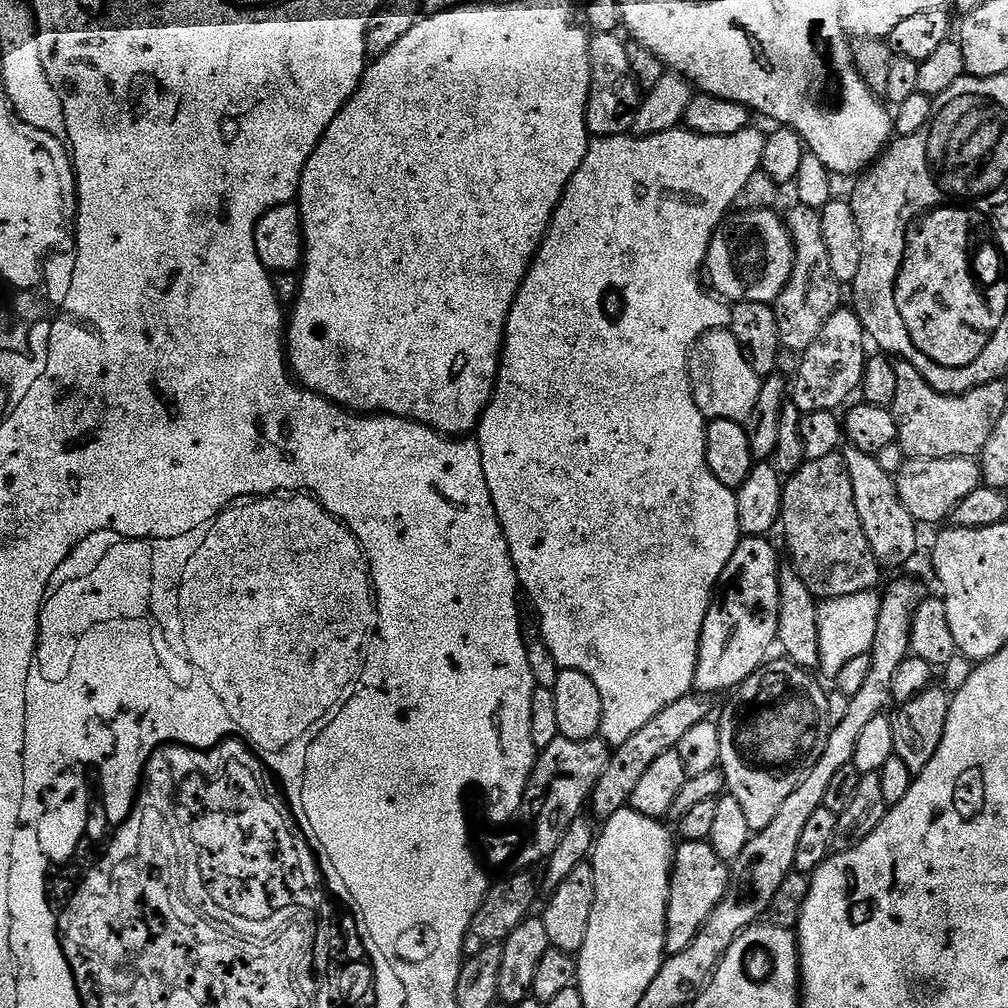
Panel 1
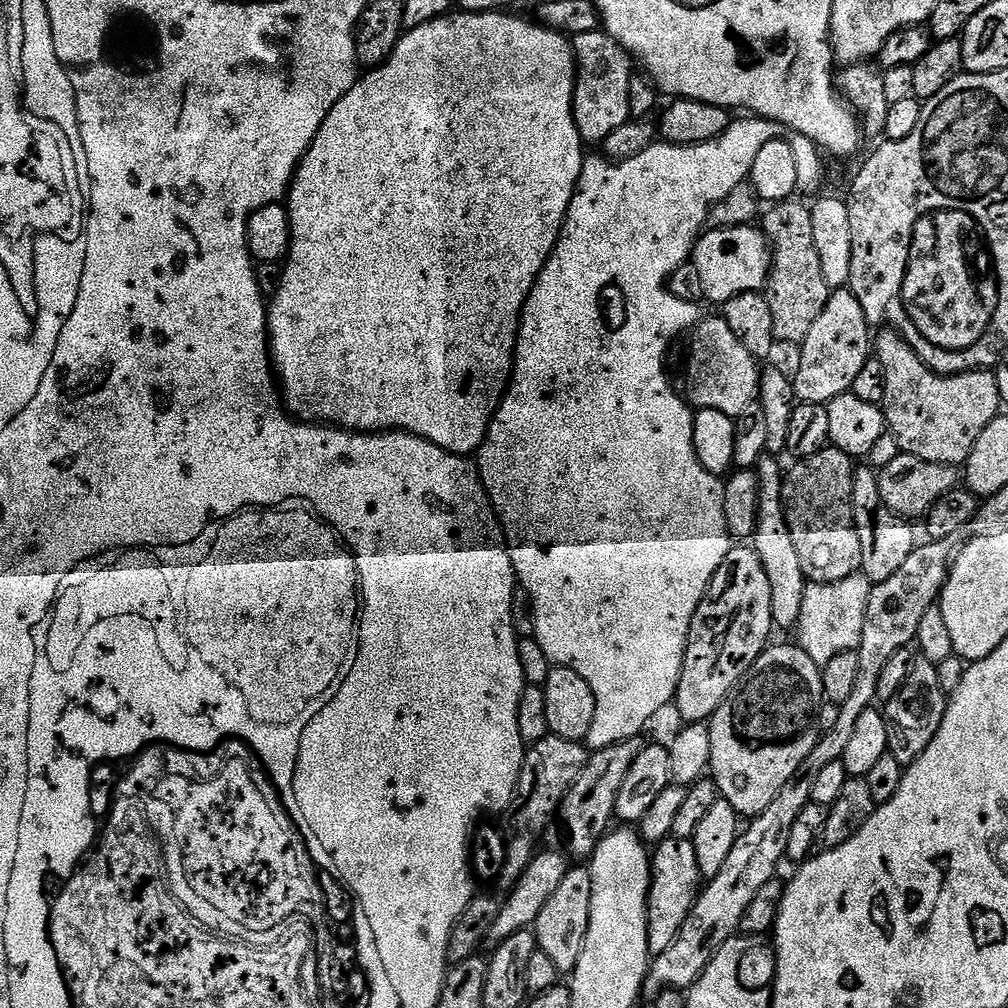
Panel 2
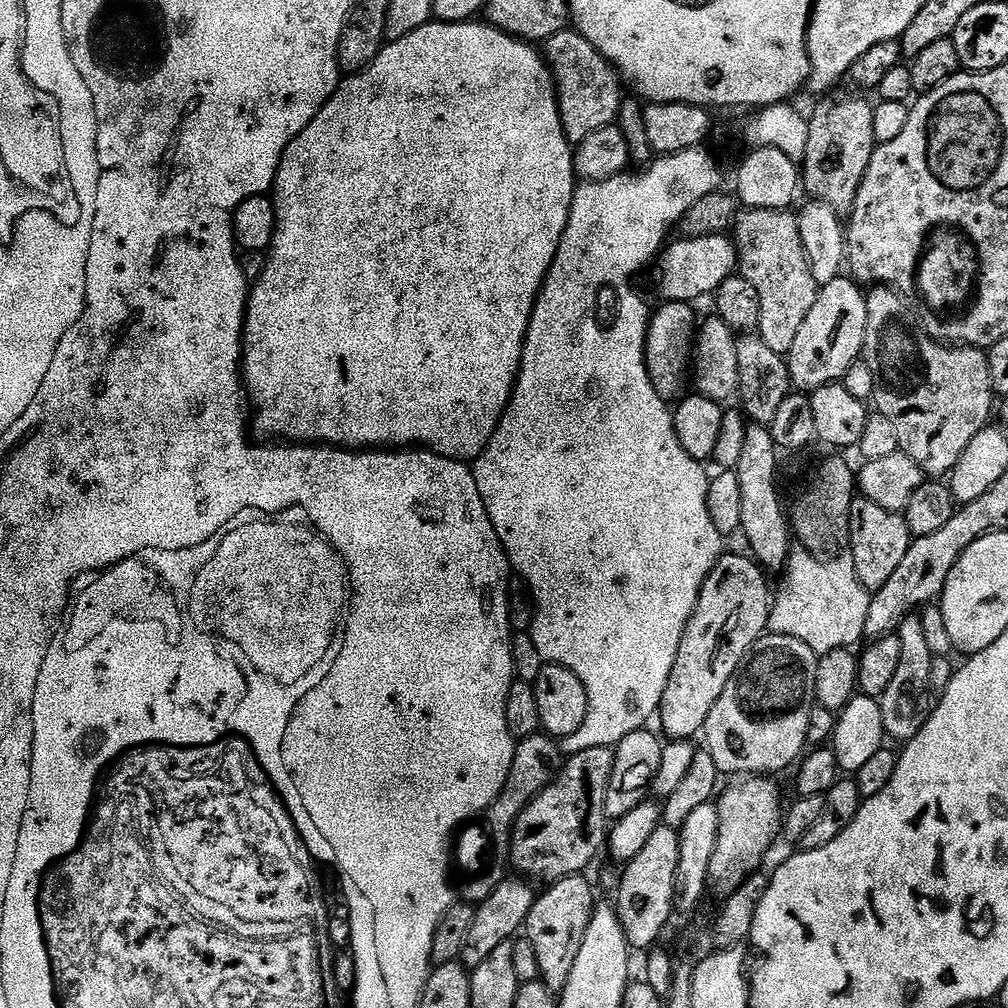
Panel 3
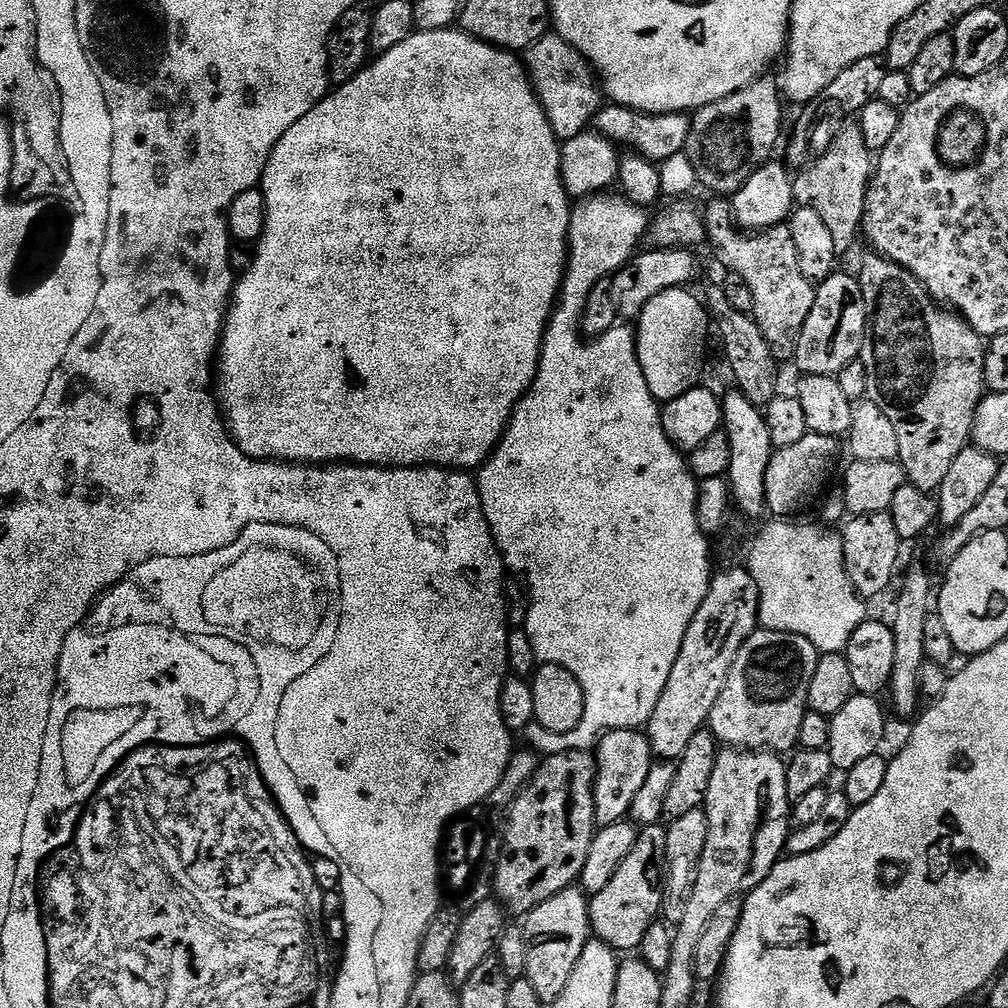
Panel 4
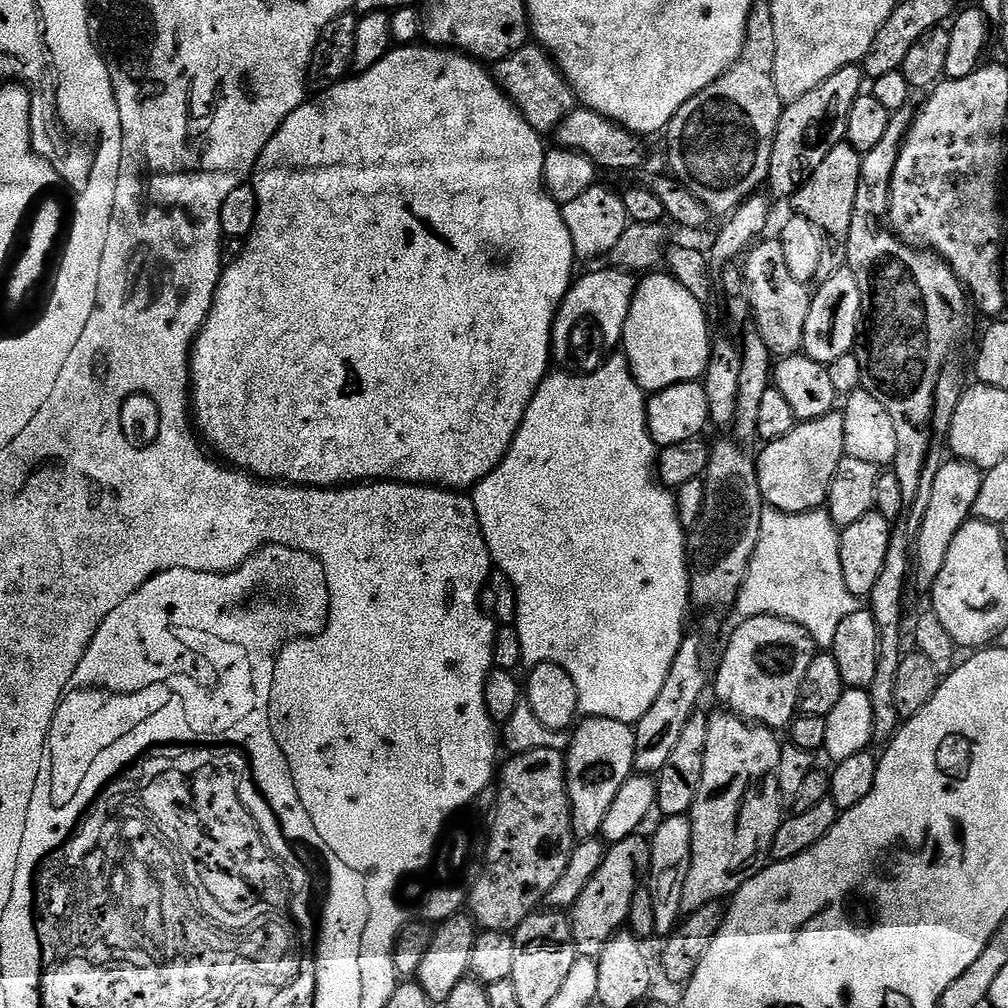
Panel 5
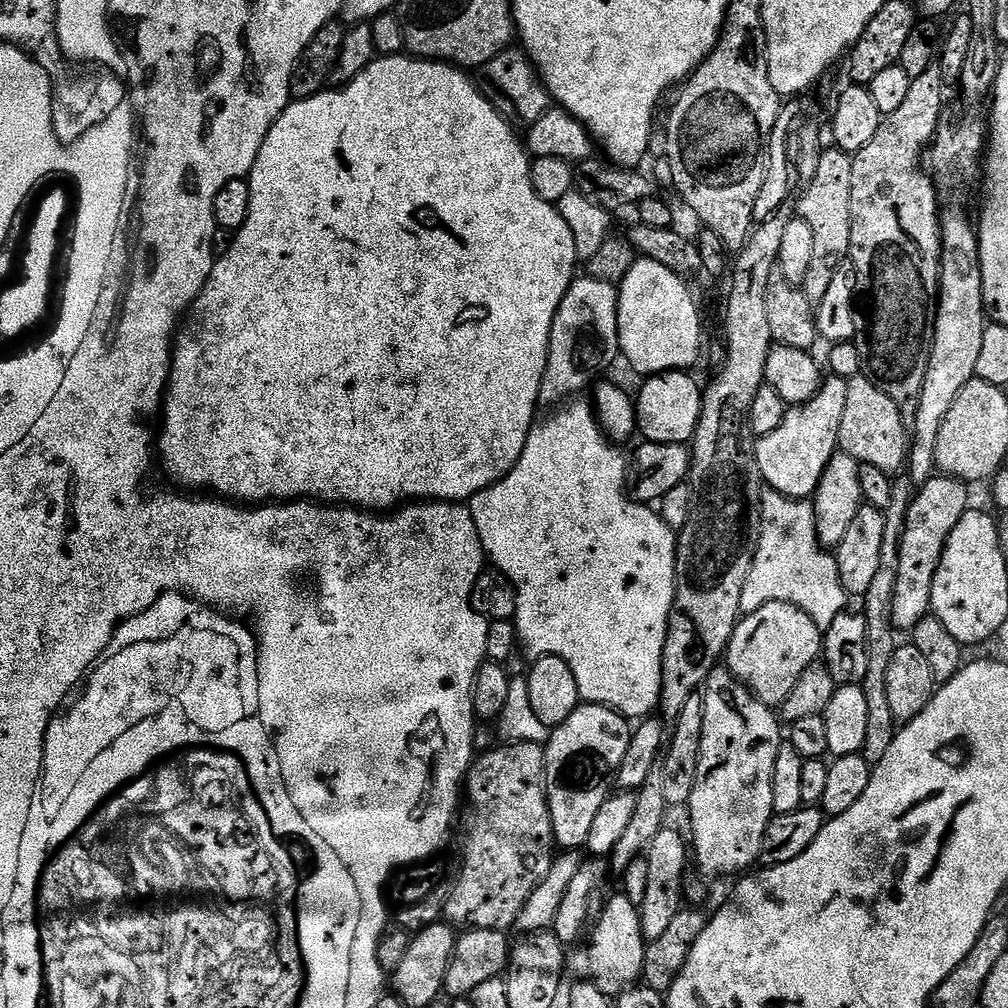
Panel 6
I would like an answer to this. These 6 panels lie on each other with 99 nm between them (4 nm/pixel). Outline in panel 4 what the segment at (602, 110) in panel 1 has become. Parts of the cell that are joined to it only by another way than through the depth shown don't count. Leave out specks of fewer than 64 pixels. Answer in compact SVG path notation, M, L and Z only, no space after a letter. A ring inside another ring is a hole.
M545 34L527 48L522 59L557 140L563 142L589 131L602 106L602 84L587 58L561 36Z

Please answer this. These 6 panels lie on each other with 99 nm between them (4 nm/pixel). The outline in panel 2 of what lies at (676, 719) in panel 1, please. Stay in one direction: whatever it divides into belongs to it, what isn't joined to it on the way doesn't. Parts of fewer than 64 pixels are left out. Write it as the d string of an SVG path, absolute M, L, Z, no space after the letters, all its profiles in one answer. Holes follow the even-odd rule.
M640 738L624 740L609 748L593 751L588 757L588 764L582 774L574 782L574 786L566 794L564 805L558 813L564 819L564 828L568 831L567 851L573 857L591 857L609 831L608 823L616 816L616 799L620 793L622 782L626 782L626 774L630 774L630 766L638 758L638 754L646 746Z

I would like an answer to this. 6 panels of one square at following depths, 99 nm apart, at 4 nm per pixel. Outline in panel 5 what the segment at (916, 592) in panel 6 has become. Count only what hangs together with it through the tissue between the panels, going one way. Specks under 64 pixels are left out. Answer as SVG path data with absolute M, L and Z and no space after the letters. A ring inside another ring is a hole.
M955 458L949 459L934 477L930 506L926 509L926 518L922 518L922 530L914 538L914 580L916 576L916 584L924 594L931 593L938 574L942 574L954 534L958 534L958 530L962 530L964 523L975 513L983 481L984 472L981 469Z

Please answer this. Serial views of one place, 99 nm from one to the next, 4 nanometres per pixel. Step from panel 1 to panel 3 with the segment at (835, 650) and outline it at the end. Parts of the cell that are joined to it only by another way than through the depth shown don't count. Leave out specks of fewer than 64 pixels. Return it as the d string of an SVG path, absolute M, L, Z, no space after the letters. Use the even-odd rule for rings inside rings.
M793 551L790 557L792 580L784 581L780 589L775 589L774 599L768 613L768 632L773 637L789 636L814 650L818 654L838 650L839 648L855 649L859 640L865 639L866 614L870 614L872 597L867 588L862 586L854 570L851 558L817 558L811 552Z

